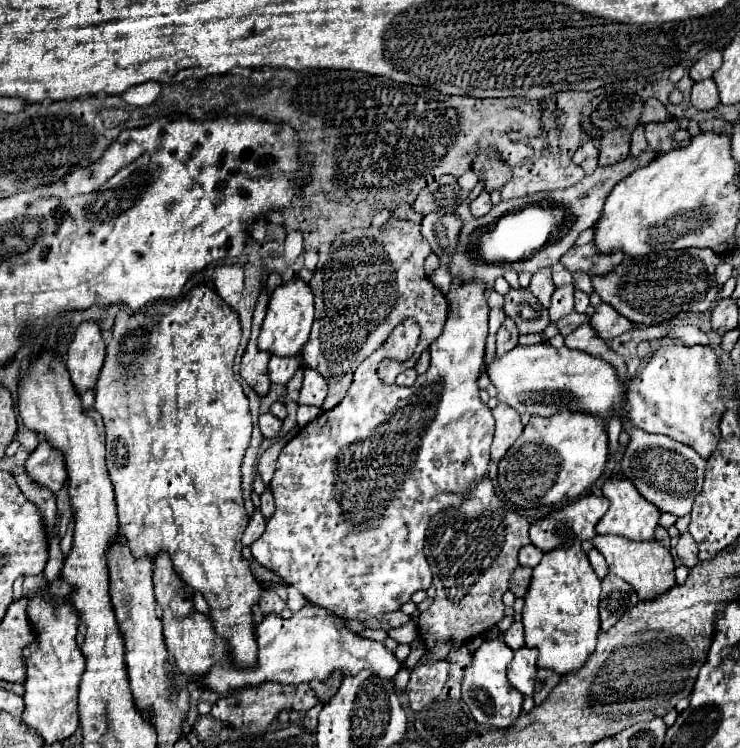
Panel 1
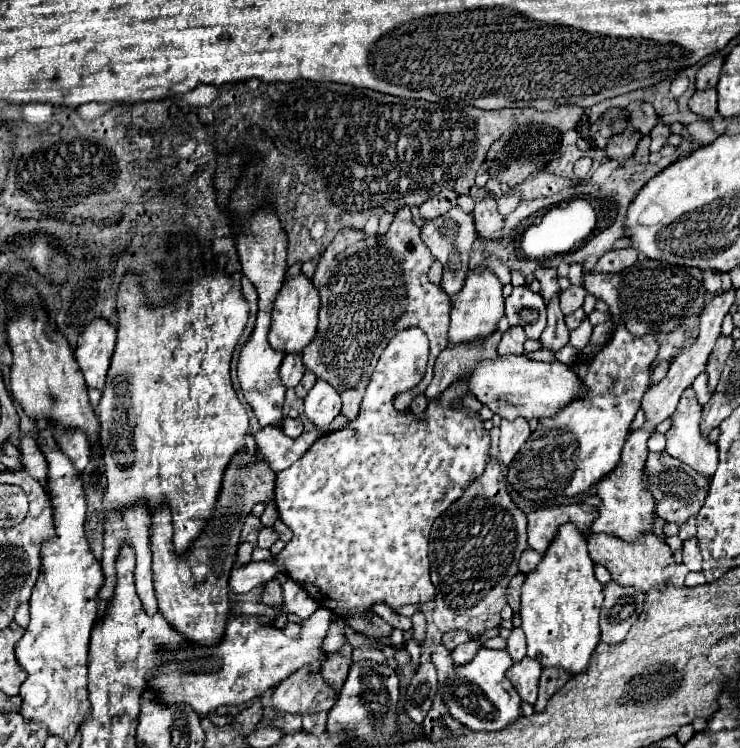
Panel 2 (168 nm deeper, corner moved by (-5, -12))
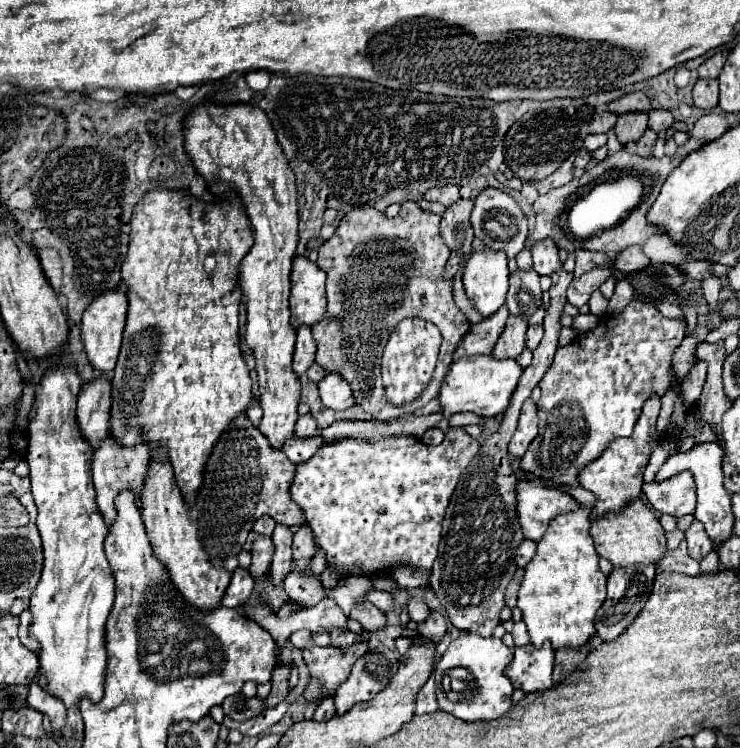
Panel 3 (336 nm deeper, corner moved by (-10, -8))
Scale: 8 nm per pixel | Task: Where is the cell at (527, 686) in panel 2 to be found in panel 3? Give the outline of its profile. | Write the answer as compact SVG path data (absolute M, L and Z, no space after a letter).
M526 644L522 648L514 648L514 660L506 668L506 676L512 686L532 694L544 692L552 688L552 668L554 668L554 650L550 644L542 644L542 648L534 648Z

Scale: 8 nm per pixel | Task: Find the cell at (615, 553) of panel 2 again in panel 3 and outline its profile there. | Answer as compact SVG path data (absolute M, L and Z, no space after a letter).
M634 500L634 504L630 504L622 516L602 516L602 520L596 520L592 524L590 534L594 538L596 552L602 558L610 560L616 568L628 568L634 564L658 564L658 560L668 552L666 532L654 512L642 500Z

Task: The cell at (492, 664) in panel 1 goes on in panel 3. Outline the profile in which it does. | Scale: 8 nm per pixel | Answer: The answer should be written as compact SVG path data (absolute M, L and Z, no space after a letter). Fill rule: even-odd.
M466 634L452 640L434 670L438 680L436 688L438 708L466 722L496 720L500 716L506 716L508 710L512 708L512 692L514 692L510 680L504 676L504 668L510 662L512 662L512 650L494 636L482 638ZM452 670L458 672L456 674L458 678L452 678L450 674Z

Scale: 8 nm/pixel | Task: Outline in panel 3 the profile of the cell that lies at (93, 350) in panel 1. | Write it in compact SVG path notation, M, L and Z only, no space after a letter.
M122 290L118 292L104 292L90 304L82 318L82 344L88 354L88 362L92 368L100 374L110 374L114 370L120 342L122 342L122 330L126 322L126 294Z

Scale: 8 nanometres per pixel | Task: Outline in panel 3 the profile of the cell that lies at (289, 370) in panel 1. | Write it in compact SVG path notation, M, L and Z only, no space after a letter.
M298 328L292 370L298 376L302 376L310 368L310 364L314 362L314 354L316 354L316 344L314 344L314 338L310 334L310 328Z

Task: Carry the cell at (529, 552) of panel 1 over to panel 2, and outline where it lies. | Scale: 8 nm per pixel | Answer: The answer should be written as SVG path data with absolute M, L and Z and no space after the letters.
M527 548L519 558L519 572L523 572L523 574L531 572L539 562L541 562L541 554L535 552L533 548Z

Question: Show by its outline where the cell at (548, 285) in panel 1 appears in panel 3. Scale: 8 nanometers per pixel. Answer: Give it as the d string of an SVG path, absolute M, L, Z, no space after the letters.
M542 240L532 246L534 256L534 270L538 274L552 276L558 268L562 268L562 262L558 260L558 246L552 240Z

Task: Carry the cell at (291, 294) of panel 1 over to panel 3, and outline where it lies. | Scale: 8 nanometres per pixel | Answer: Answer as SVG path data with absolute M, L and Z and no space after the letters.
M306 256L292 260L292 292L290 292L290 326L314 326L326 310L324 282L326 274Z

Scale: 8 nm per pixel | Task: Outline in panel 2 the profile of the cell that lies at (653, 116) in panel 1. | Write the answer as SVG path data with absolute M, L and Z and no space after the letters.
M643 102L641 110L629 112L629 118L627 118L627 120L629 120L631 126L637 128L641 134L649 134L649 130L659 122L659 116L655 114L655 110L653 110L651 104Z

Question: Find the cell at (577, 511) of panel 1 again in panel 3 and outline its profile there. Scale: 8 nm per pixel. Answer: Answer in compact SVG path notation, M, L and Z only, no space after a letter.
M518 482L518 518L528 540L540 542L552 518L578 508L580 504L566 492L534 482Z

